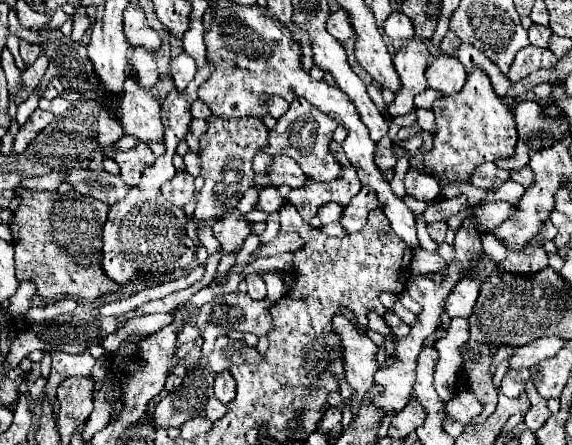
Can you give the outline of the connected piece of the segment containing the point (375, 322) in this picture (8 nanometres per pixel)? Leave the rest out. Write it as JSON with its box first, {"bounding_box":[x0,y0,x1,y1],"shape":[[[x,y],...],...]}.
{"bounding_box":[367,311,389,338],"shape":[[[372,311],[368,313],[367,328],[371,331],[382,334],[385,338],[389,336],[389,327],[386,324],[385,319]]]}

